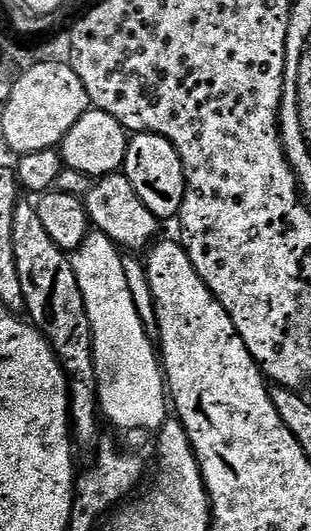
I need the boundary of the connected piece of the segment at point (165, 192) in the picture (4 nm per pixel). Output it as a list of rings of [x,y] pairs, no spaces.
[[[153,132],[135,133],[128,141],[128,149],[126,150],[122,172],[134,186],[138,198],[142,198],[142,202],[146,202],[146,206],[156,215],[157,220],[167,222],[171,216],[172,219],[179,217],[180,207],[184,205],[184,195],[188,189],[188,179],[184,173],[182,158],[170,141]]]

